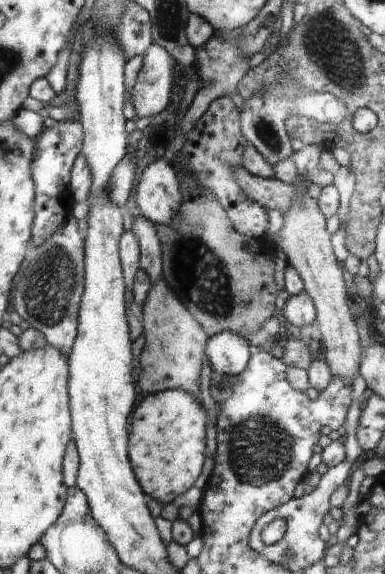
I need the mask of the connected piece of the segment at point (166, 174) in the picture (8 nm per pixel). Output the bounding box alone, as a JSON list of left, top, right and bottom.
[136,158,182,225]

